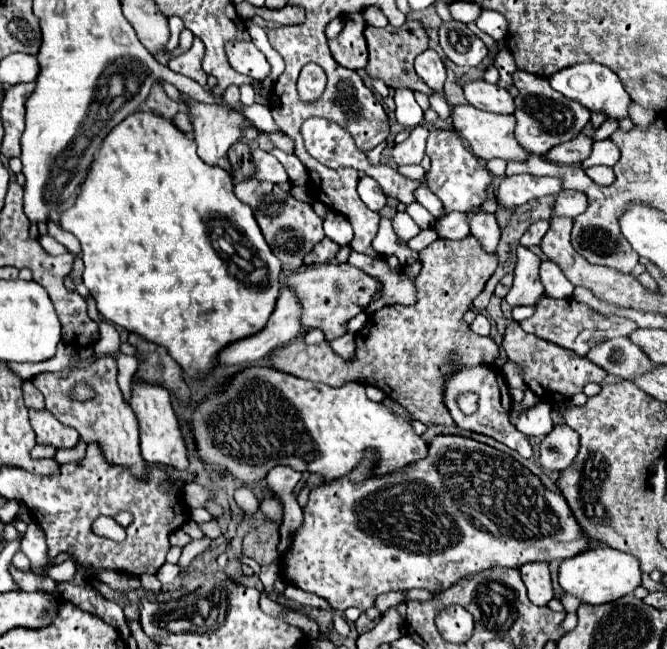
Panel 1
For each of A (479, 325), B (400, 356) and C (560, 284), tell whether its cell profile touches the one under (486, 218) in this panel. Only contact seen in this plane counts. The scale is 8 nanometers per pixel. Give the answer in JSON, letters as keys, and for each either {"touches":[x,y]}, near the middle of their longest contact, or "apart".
{"A":"apart","B":{"touches":[481,244]},"C":"apart"}

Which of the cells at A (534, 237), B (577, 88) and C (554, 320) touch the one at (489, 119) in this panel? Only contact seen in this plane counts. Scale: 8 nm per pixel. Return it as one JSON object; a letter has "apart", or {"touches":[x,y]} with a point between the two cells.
{"A":"apart","B":"apart","C":"apart"}

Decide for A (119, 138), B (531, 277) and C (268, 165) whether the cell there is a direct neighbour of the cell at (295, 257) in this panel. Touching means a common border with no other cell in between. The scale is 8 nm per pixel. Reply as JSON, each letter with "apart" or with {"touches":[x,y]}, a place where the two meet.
{"A":{"touches":[258,227]},"B":"apart","C":{"touches":[271,182]}}

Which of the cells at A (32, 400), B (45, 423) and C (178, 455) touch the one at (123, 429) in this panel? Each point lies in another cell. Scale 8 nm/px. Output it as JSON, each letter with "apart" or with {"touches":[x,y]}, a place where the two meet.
{"A":{"touches":[39,392]},"B":{"touches":[62,422]},"C":{"touches":[138,432]}}

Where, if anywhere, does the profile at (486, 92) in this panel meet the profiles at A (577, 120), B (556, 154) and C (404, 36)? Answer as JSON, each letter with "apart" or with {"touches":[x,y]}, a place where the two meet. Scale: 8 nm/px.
{"A":{"touches":[514,106]},"B":"apart","C":"apart"}

